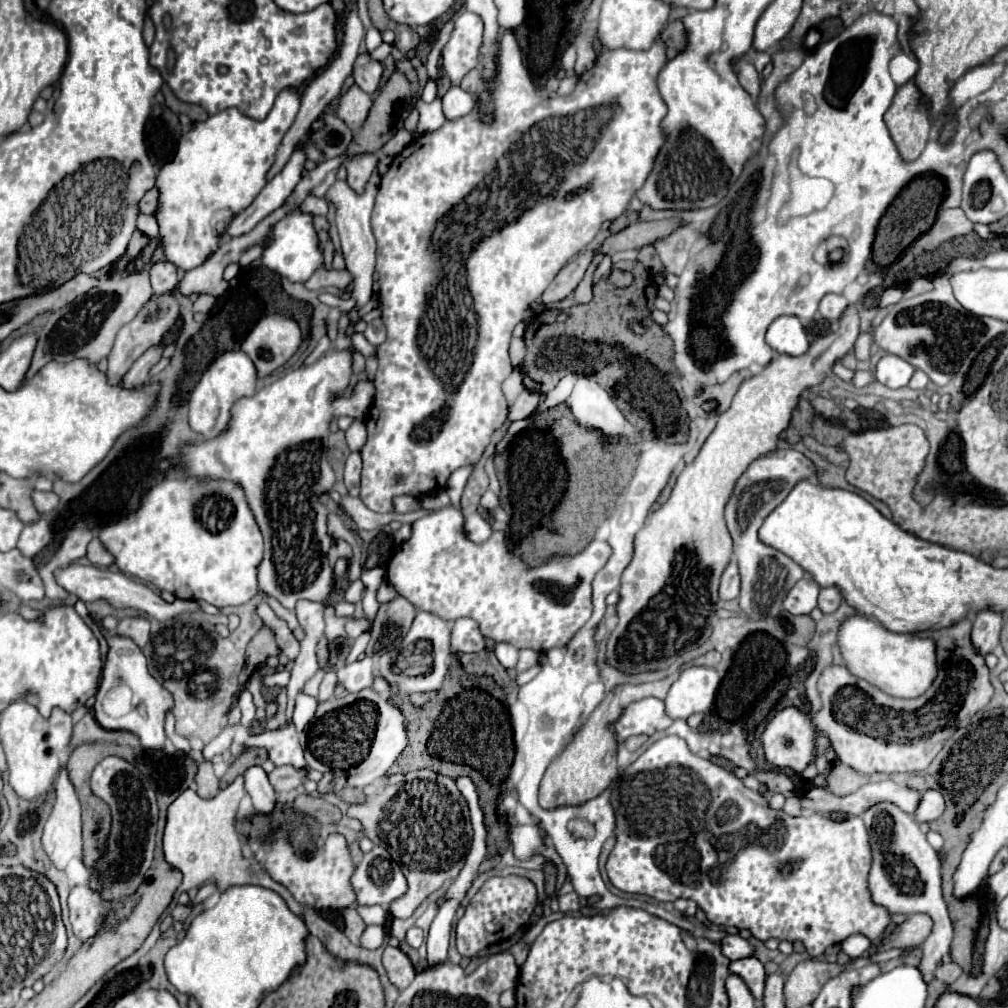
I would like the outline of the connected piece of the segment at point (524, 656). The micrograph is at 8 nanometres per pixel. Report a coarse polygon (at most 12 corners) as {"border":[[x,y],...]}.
{"border":[[531,649],[519,651],[517,673],[527,671],[539,661]]}

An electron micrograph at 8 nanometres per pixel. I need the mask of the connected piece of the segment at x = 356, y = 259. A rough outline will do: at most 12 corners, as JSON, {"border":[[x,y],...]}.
{"border":[[381,177],[363,193],[335,181],[325,201],[335,225],[357,307],[369,303],[375,271],[371,211]]}

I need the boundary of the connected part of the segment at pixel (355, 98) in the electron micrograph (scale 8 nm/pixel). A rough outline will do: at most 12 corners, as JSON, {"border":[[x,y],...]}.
{"border":[[351,85],[337,103],[337,115],[359,131],[371,97]]}

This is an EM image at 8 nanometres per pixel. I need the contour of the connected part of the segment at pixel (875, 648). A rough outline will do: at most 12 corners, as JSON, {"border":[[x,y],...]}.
{"border":[[849,615],[837,631],[845,667],[893,697],[937,677],[931,639]]}

